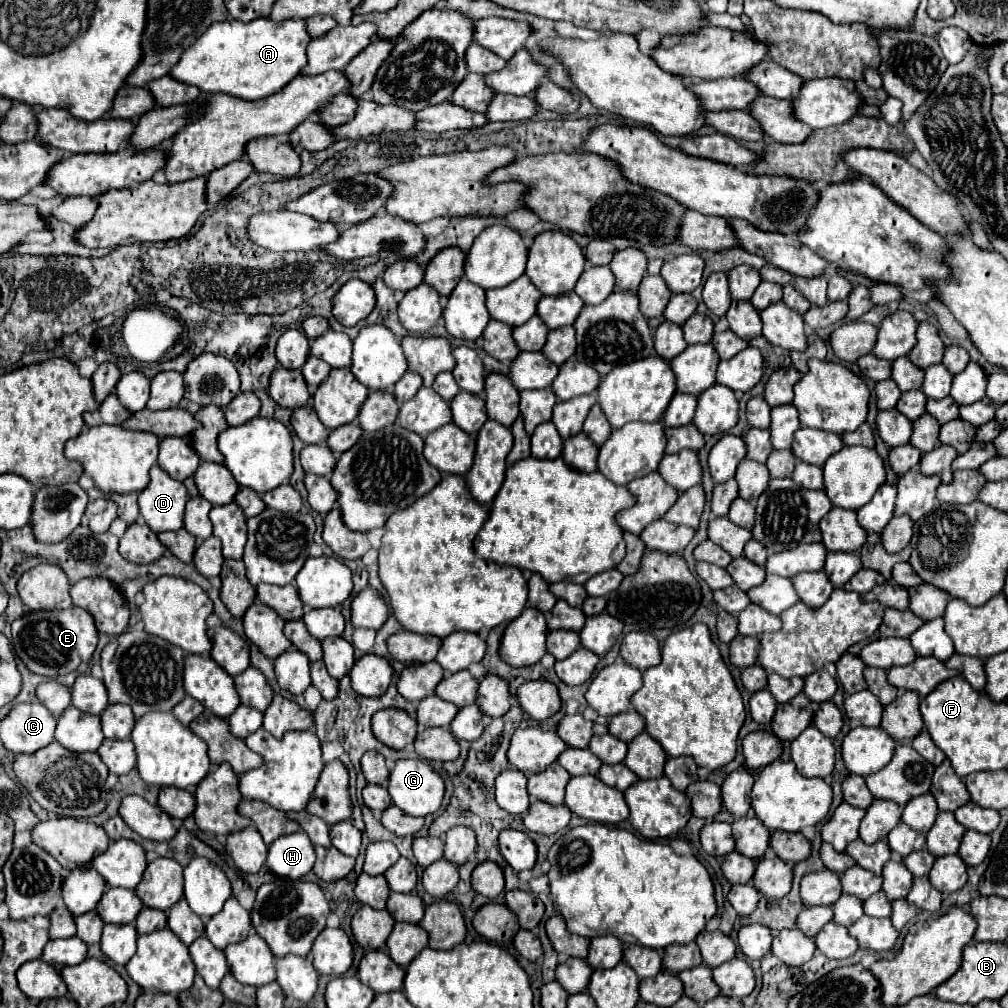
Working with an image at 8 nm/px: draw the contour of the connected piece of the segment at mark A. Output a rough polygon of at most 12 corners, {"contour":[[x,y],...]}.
{"contour":[[302,19],[210,25],[176,81],[246,101],[306,65]]}

